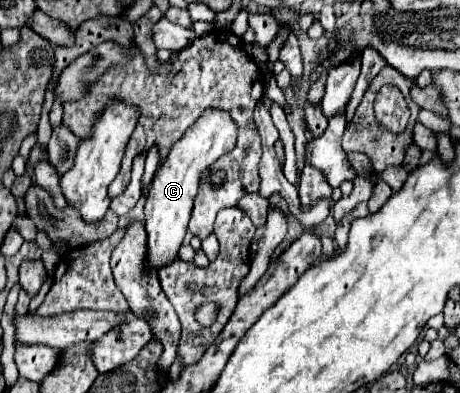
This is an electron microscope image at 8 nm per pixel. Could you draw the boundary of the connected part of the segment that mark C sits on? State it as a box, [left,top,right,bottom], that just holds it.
[144,107,238,269]

